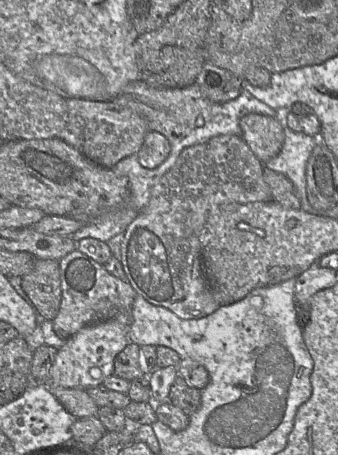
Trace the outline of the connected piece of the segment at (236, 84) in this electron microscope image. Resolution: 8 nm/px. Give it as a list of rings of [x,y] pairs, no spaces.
[[[205,62],[194,83],[210,101],[224,103],[237,98],[243,89],[243,80],[228,70]]]

